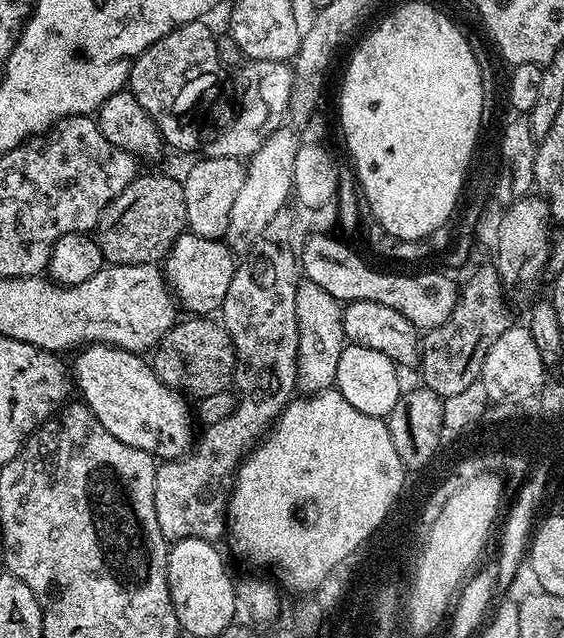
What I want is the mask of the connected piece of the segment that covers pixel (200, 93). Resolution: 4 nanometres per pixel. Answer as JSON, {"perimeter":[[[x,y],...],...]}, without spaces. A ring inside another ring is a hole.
{"perimeter":[[[205,21],[186,22],[175,26],[168,36],[156,40],[134,59],[134,67],[130,70],[128,89],[134,98],[152,116],[162,134],[162,141],[174,150],[194,150],[198,146],[198,130],[194,125],[198,122],[198,113],[206,110],[214,102],[218,94],[218,81],[222,78],[224,67],[218,55],[218,38],[206,27]]]}

